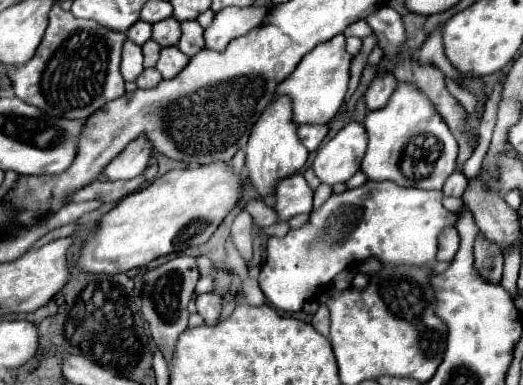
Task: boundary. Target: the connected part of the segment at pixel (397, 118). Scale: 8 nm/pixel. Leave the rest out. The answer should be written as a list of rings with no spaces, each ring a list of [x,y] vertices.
[[[397,82],[393,96],[381,110],[367,112],[363,122],[369,144],[361,164],[367,180],[391,180],[399,186],[417,186],[423,190],[441,190],[445,180],[455,172],[459,144],[445,120],[437,116],[431,100],[411,82]]]

